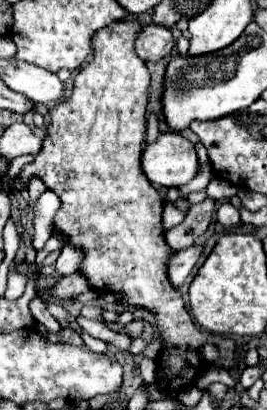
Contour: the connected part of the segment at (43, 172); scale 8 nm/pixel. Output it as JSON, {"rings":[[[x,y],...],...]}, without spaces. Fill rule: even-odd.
{"rings":[[[135,21],[111,23],[111,25],[103,27],[103,31],[99,31],[99,35],[95,37],[93,61],[87,63],[85,67],[81,67],[81,71],[77,73],[77,77],[75,77],[75,81],[73,81],[73,91],[71,91],[71,95],[69,95],[65,101],[61,101],[61,103],[57,103],[55,107],[49,109],[49,123],[51,123],[51,125],[45,127],[45,137],[43,137],[43,143],[41,143],[41,151],[35,155],[35,159],[33,159],[31,163],[23,165],[23,169],[21,169],[21,173],[19,173],[19,179],[21,179],[21,183],[27,187],[29,181],[31,181],[33,177],[37,177],[37,179],[41,179],[41,181],[45,183],[45,187],[47,187],[49,191],[53,191],[53,193],[61,199],[61,207],[59,207],[57,215],[53,217],[53,229],[55,229],[57,233],[65,235],[69,245],[73,245],[73,247],[77,247],[77,249],[83,251],[83,261],[81,261],[79,271],[85,275],[85,279],[89,281],[89,285],[91,285],[93,289],[101,291],[101,293],[105,293],[105,291],[119,293],[119,295],[123,295],[123,301],[125,301],[127,305],[143,307],[143,309],[147,309],[147,311],[155,317],[155,325],[159,327],[159,333],[161,333],[161,339],[163,339],[163,343],[161,343],[163,349],[159,351],[159,357],[157,357],[157,365],[159,365],[159,369],[157,369],[157,387],[159,387],[163,393],[179,393],[179,391],[183,391],[183,389],[195,385],[197,375],[203,371],[205,365],[203,365],[203,361],[201,361],[199,351],[201,351],[201,347],[203,347],[205,343],[211,343],[211,345],[215,345],[215,347],[219,349],[219,357],[217,357],[217,361],[215,361],[213,365],[223,367],[223,369],[231,369],[231,367],[235,365],[235,341],[229,339],[229,337],[221,337],[221,335],[201,333],[199,327],[195,327],[191,315],[187,313],[181,293],[179,293],[175,287],[171,287],[171,281],[169,281],[169,277],[167,277],[167,261],[169,261],[169,257],[175,255],[175,251],[167,245],[167,241],[165,241],[165,237],[163,237],[163,235],[165,235],[165,229],[163,229],[163,223],[161,223],[161,215],[163,215],[165,197],[149,183],[149,179],[143,175],[141,165],[139,165],[139,161],[141,161],[141,141],[145,139],[145,129],[147,129],[147,125],[145,125],[145,107],[147,107],[147,99],[149,99],[149,71],[147,71],[143,59],[139,59],[139,57],[135,55],[135,35],[139,35],[139,31],[141,31],[141,25],[135,23]]]}

